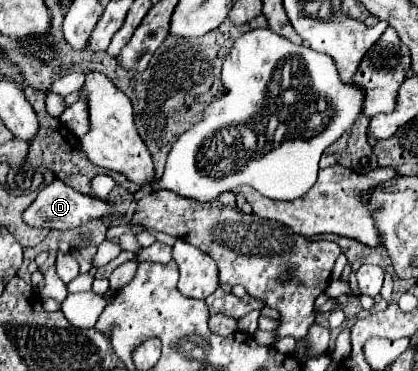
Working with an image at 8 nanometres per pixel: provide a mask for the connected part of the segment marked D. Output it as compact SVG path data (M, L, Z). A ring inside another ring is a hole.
M54 179L54 183L46 185L36 201L28 207L28 211L22 213L24 223L28 223L30 227L48 227L48 229L74 229L74 227L82 227L86 223L98 221L102 219L106 213L110 213L110 209L114 209L114 203L110 201L102 201L102 199L94 199L90 195L82 195L78 191L74 191L72 187L60 183L60 179Z

